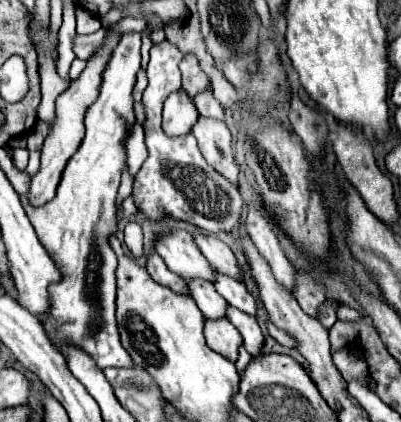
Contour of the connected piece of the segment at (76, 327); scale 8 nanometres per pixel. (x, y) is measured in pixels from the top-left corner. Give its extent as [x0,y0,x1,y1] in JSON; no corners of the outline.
[20,32,140,370]

